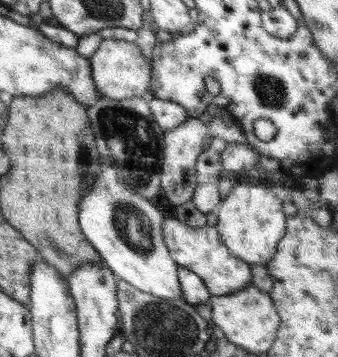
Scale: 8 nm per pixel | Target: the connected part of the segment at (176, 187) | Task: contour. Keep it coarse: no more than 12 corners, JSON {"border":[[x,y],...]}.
{"border":[[188,117],[163,136],[161,189],[191,201],[206,136],[246,145],[238,124]]}

